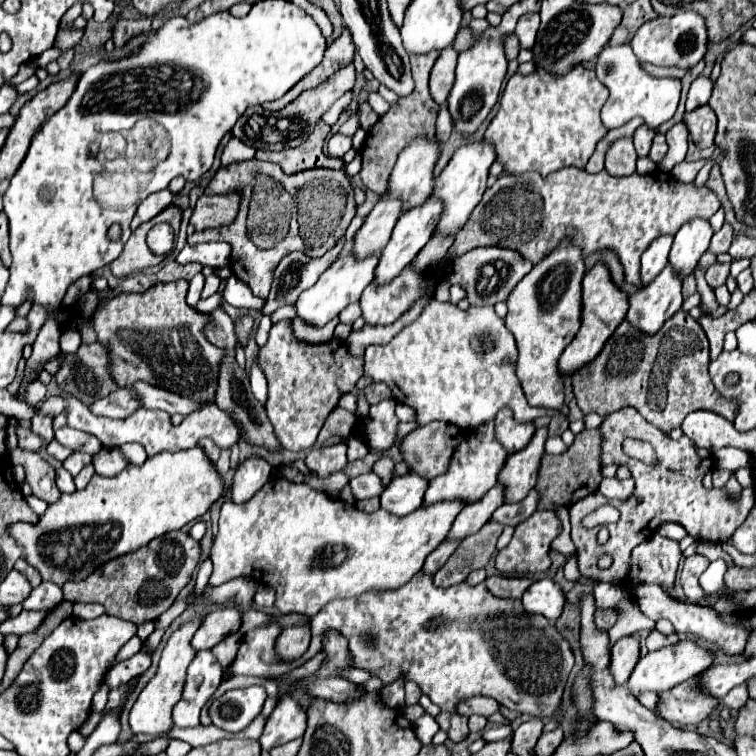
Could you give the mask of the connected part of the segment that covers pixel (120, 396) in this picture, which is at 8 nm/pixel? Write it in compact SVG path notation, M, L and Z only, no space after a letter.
M118 388L114 394L96 400L90 406L94 414L108 416L108 418L126 418L140 408L142 408L142 402L138 402L138 398L134 398L134 394L130 394L130 390L124 390L124 388Z

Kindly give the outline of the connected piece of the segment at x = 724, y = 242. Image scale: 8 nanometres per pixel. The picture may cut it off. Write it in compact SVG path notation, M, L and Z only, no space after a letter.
M724 222L722 228L714 234L708 250L715 254L726 253L733 238L733 229L728 222Z

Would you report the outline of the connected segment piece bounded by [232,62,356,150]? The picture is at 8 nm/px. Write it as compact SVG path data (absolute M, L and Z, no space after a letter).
M350 62L346 68L334 72L334 76L330 76L326 82L322 82L322 86L316 86L314 90L306 90L294 102L290 102L286 108L282 108L278 112L264 110L262 106L250 106L234 124L232 134L240 142L244 142L246 146L252 146L256 150L284 150L290 146L298 146L308 138L310 130L316 126L316 122L322 118L322 114L332 106L332 102L336 98L340 98L346 90L352 90L354 80L356 80L356 70L354 70L354 62Z

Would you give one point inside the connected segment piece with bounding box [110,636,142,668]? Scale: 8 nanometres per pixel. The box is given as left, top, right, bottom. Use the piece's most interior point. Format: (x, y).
(133, 646)

